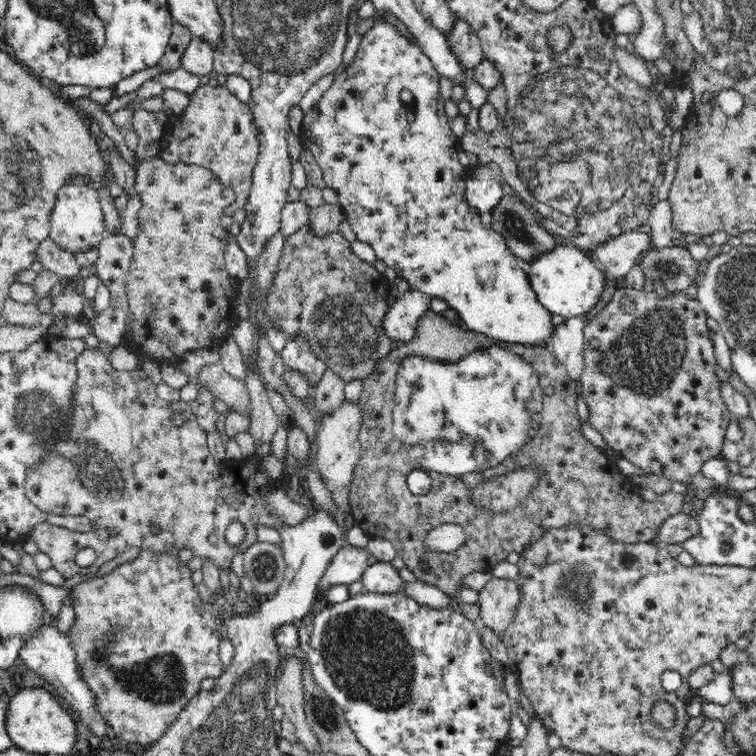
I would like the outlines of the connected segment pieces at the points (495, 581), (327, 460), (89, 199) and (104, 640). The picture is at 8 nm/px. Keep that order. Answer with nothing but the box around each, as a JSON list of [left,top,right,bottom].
[[478,576,523,635],[313,400,362,514],[49,177,106,255],[67,549,229,745]]

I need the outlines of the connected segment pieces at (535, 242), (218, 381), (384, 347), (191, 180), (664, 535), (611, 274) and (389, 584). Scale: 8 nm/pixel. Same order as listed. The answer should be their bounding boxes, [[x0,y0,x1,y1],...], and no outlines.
[[486,193,558,266],[196,363,251,421],[263,222,394,382],[124,156,238,363],[653,513,699,546],[590,230,651,283],[362,561,404,594]]

